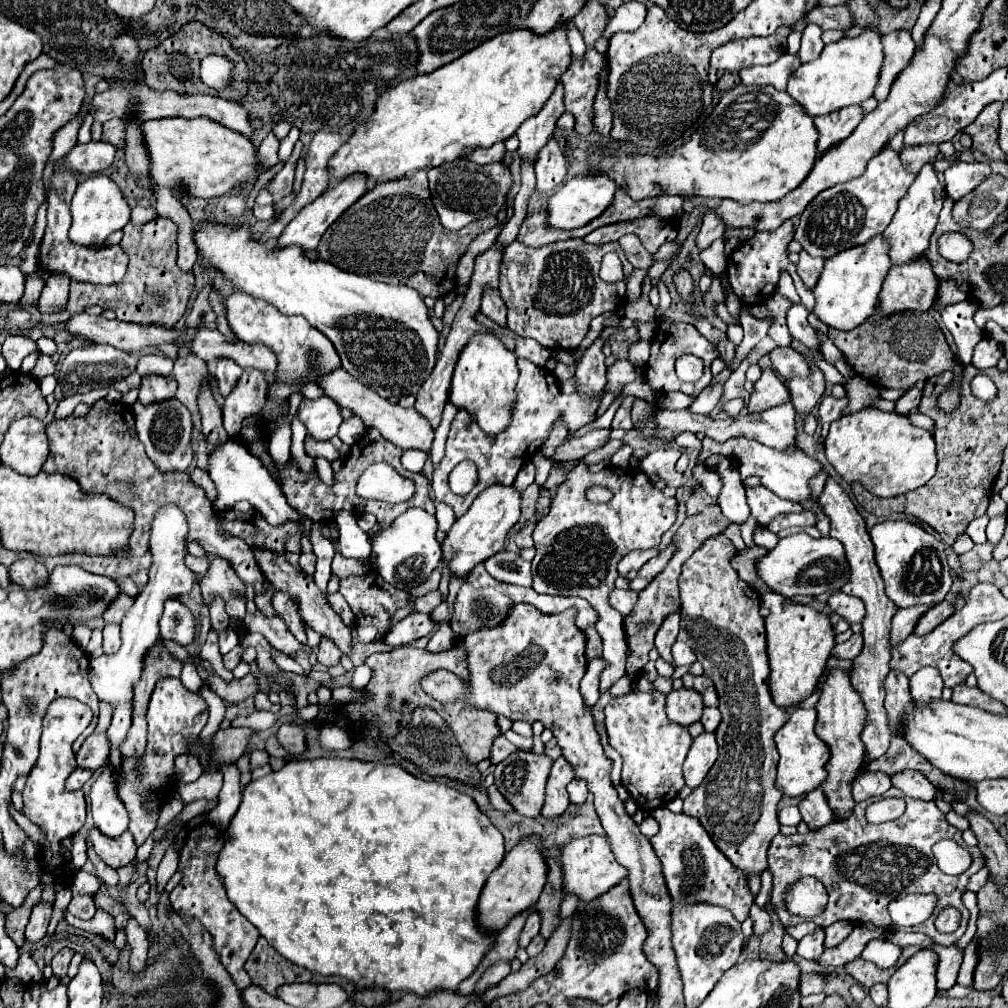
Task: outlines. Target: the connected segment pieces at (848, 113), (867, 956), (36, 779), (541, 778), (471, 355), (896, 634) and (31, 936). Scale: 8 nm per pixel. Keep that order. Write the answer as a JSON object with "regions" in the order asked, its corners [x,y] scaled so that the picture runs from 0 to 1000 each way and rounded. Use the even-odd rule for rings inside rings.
{"regions":[[[[839,105],[833,107],[829,111],[823,113],[815,113],[808,117],[808,123],[813,131],[813,139],[812,139],[812,147],[813,151],[821,149],[823,145],[831,143],[833,139],[841,137],[845,133],[845,129],[851,125],[851,121],[855,119],[855,105]]],[[[873,931],[873,933],[863,933],[859,937],[859,940],[855,942],[853,950],[855,952],[863,952],[863,954],[871,956],[873,960],[883,960],[883,958],[889,956],[893,944],[895,944],[893,938],[885,937],[883,933],[875,933]]],[[[60,692],[60,694],[54,694],[54,698],[52,698],[52,700],[50,700],[50,702],[48,702],[48,708],[46,708],[46,710],[44,710],[44,728],[42,728],[42,736],[40,736],[40,752],[38,752],[38,756],[36,756],[36,762],[34,762],[34,764],[32,764],[32,766],[30,766],[30,770],[28,770],[28,776],[26,776],[26,782],[24,782],[24,786],[22,786],[22,792],[24,792],[24,806],[26,806],[26,810],[28,810],[28,812],[30,812],[30,813],[32,813],[32,815],[34,815],[34,817],[38,817],[38,819],[40,819],[40,821],[42,821],[42,823],[44,823],[44,827],[46,827],[46,833],[48,833],[48,837],[44,837],[44,840],[43,840],[43,841],[44,841],[44,842],[42,842],[42,847],[38,847],[38,853],[40,853],[40,855],[39,855],[39,857],[40,857],[40,861],[42,861],[42,863],[44,863],[44,861],[63,861],[63,867],[65,867],[65,869],[60,869],[60,867],[58,867],[58,865],[56,865],[56,873],[60,873],[60,875],[63,875],[63,877],[69,877],[69,873],[71,873],[71,869],[69,869],[69,867],[67,867],[67,865],[65,865],[65,861],[64,861],[64,860],[63,860],[63,859],[63,859],[63,858],[64,858],[64,854],[63,854],[63,853],[62,853],[62,851],[60,851],[60,835],[62,835],[62,833],[63,833],[63,831],[69,831],[69,829],[73,829],[73,827],[75,827],[75,825],[77,825],[77,823],[79,823],[79,821],[81,821],[81,817],[83,817],[83,813],[85,813],[85,796],[83,796],[83,788],[81,788],[81,786],[67,786],[67,784],[65,784],[65,782],[63,782],[63,776],[65,776],[65,772],[67,772],[67,770],[69,770],[69,766],[71,766],[71,764],[73,764],[73,762],[75,762],[75,754],[73,754],[73,746],[71,746],[71,736],[73,736],[73,734],[75,734],[75,732],[77,732],[77,730],[79,730],[79,728],[81,728],[81,726],[83,726],[83,724],[85,724],[85,722],[87,722],[87,718],[89,718],[89,714],[91,714],[91,704],[89,704],[89,702],[87,702],[87,700],[85,700],[85,698],[81,698],[81,696],[77,696],[77,694],[71,694],[71,692]]],[[[512,744],[508,746],[502,754],[498,754],[496,758],[492,758],[490,762],[490,780],[498,786],[498,790],[510,800],[510,804],[518,810],[530,812],[536,808],[538,798],[540,798],[540,790],[542,790],[542,774],[548,762],[548,752],[542,748],[532,748],[532,746],[520,746],[520,744]]],[[[472,329],[466,335],[466,339],[458,345],[454,359],[450,363],[446,397],[452,405],[462,405],[464,409],[468,409],[468,415],[474,417],[480,429],[492,431],[504,423],[506,409],[508,409],[508,397],[512,397],[510,395],[512,377],[514,377],[512,351],[504,347],[494,333],[486,329],[482,331]]],[[[901,603],[901,605],[891,605],[889,611],[885,613],[885,625],[883,625],[883,643],[893,641],[903,629],[905,623],[909,621],[911,611],[915,611],[921,603]]],[[[40,895],[34,899],[30,915],[26,919],[26,933],[30,935],[38,935],[40,931],[44,931],[48,915],[52,909],[52,897],[50,895]]]]}

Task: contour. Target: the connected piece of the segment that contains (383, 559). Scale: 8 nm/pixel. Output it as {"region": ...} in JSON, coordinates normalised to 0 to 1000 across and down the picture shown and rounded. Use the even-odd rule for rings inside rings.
{"region":[[[405,504],[399,512],[395,512],[389,522],[381,528],[373,528],[367,532],[369,536],[369,562],[371,565],[391,583],[401,583],[403,587],[411,585],[413,581],[417,581],[423,575],[423,569],[427,569],[438,556],[438,544],[437,538],[433,536],[433,526],[435,526],[435,518],[431,512],[427,512],[425,508],[417,506],[417,504]]]}

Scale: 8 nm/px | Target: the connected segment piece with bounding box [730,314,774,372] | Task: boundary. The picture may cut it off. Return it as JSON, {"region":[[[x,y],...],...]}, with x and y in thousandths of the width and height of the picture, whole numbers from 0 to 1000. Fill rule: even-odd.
{"region":[[[738,312],[738,315],[734,315],[734,319],[736,319],[736,325],[738,325],[738,335],[736,335],[736,339],[732,341],[732,349],[730,349],[728,361],[724,361],[724,367],[726,367],[726,369],[734,363],[734,359],[740,355],[740,351],[760,333],[760,329],[762,329],[762,325],[766,323],[768,315],[766,315],[766,313],[748,315],[748,313],[740,313],[740,312]]]}

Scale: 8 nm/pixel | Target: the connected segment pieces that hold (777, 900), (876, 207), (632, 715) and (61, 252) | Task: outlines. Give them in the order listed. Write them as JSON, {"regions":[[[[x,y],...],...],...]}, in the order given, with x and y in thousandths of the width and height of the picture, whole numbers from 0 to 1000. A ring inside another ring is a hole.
{"regions":[[[[883,782],[881,790],[891,790],[899,794],[899,806],[885,815],[863,817],[859,813],[857,810],[859,802],[871,794],[867,790],[857,796],[851,796],[841,812],[825,813],[812,825],[802,825],[798,829],[796,827],[788,827],[788,829],[770,827],[766,831],[762,839],[762,861],[768,867],[768,881],[766,881],[764,895],[770,899],[770,905],[778,919],[788,919],[798,913],[808,913],[810,917],[819,921],[831,913],[841,913],[845,917],[867,917],[871,921],[877,921],[879,925],[881,923],[917,925],[929,937],[935,937],[935,938],[942,938],[946,933],[950,933],[958,925],[962,905],[954,899],[952,889],[958,883],[960,871],[974,861],[976,857],[974,845],[970,841],[962,841],[954,833],[954,825],[937,813],[937,808],[931,804],[931,800],[925,794],[919,796],[919,794],[901,792],[891,782]],[[937,831],[948,833],[948,837],[960,843],[964,849],[964,859],[952,869],[940,869],[929,857],[925,839]],[[798,869],[810,869],[819,879],[821,889],[823,889],[819,903],[808,911],[784,907],[780,901],[780,887],[774,885],[774,877],[786,877]],[[905,885],[927,885],[931,889],[931,899],[927,901],[927,907],[911,919],[905,919],[905,921],[889,919],[881,907],[881,895],[895,891],[899,887],[905,887]],[[940,899],[946,899],[948,903],[952,903],[954,913],[948,925],[935,927],[929,923],[927,913]]],[[[879,145],[861,161],[861,167],[853,177],[829,183],[813,190],[800,204],[800,208],[792,214],[788,238],[792,238],[804,254],[813,256],[823,256],[829,250],[857,242],[859,238],[863,238],[869,232],[875,232],[881,226],[889,210],[889,202],[905,183],[905,177],[907,173],[897,171],[891,151]]],[[[627,685],[619,690],[607,692],[599,704],[601,708],[601,724],[603,724],[603,736],[615,746],[619,754],[617,762],[617,778],[623,784],[623,788],[631,794],[635,804],[651,804],[667,796],[675,782],[679,780],[679,770],[677,770],[677,756],[683,748],[683,742],[687,738],[687,730],[681,720],[665,716],[661,706],[659,706],[659,694],[661,690],[653,690],[653,687],[637,687],[637,685]]],[[[56,171],[52,175],[52,187],[48,192],[48,220],[46,220],[46,230],[40,240],[40,266],[44,266],[50,272],[65,272],[71,278],[79,280],[89,280],[89,282],[117,282],[121,274],[125,272],[125,262],[127,254],[123,248],[113,242],[113,244],[103,244],[103,246],[85,246],[71,242],[67,236],[69,228],[69,198],[75,190],[77,179],[71,171]]]]}

